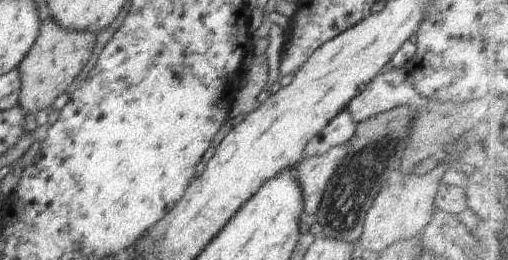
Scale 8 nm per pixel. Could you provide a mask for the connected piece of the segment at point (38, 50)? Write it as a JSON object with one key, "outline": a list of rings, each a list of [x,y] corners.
{"outline":[[[51,17],[40,24],[38,37],[28,55],[17,67],[20,74],[21,90],[17,105],[26,113],[52,110],[52,103],[70,87],[70,84],[86,67],[94,49],[96,36],[90,32],[75,32],[62,29]]]}

